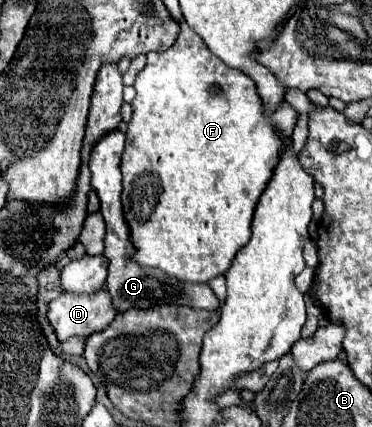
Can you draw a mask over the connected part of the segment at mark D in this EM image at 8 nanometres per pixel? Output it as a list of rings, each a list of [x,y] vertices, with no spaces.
[[[106,288],[94,294],[60,294],[50,302],[48,320],[54,326],[60,342],[70,336],[90,336],[104,330],[116,316]]]

